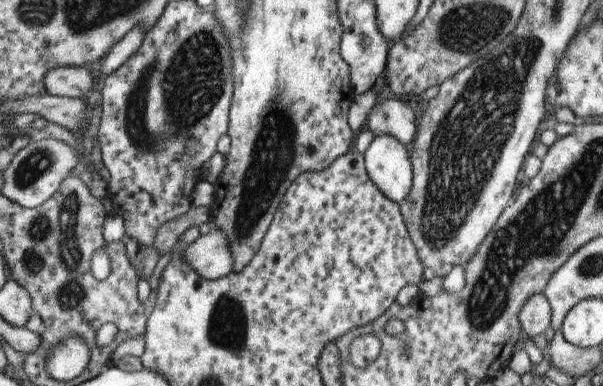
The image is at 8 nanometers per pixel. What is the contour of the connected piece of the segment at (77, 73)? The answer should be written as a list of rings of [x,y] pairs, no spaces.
[[[63,66],[47,72],[43,83],[49,95],[81,98],[90,93],[95,77],[95,71],[87,67]]]

